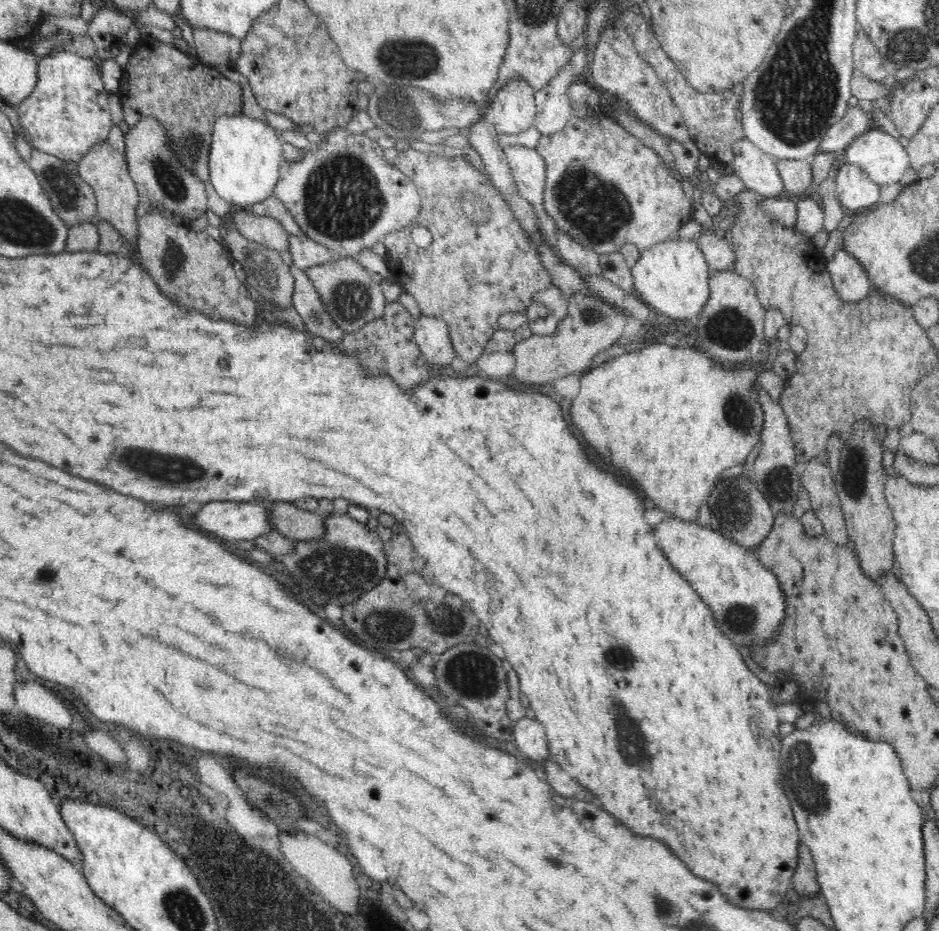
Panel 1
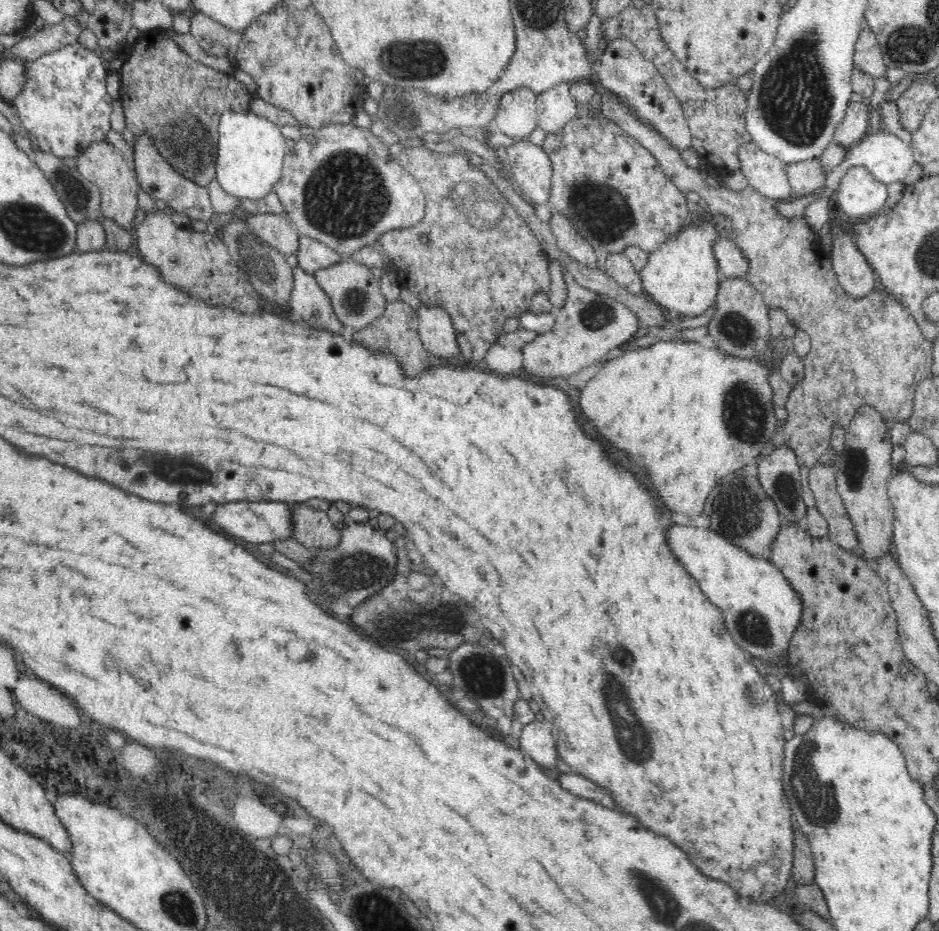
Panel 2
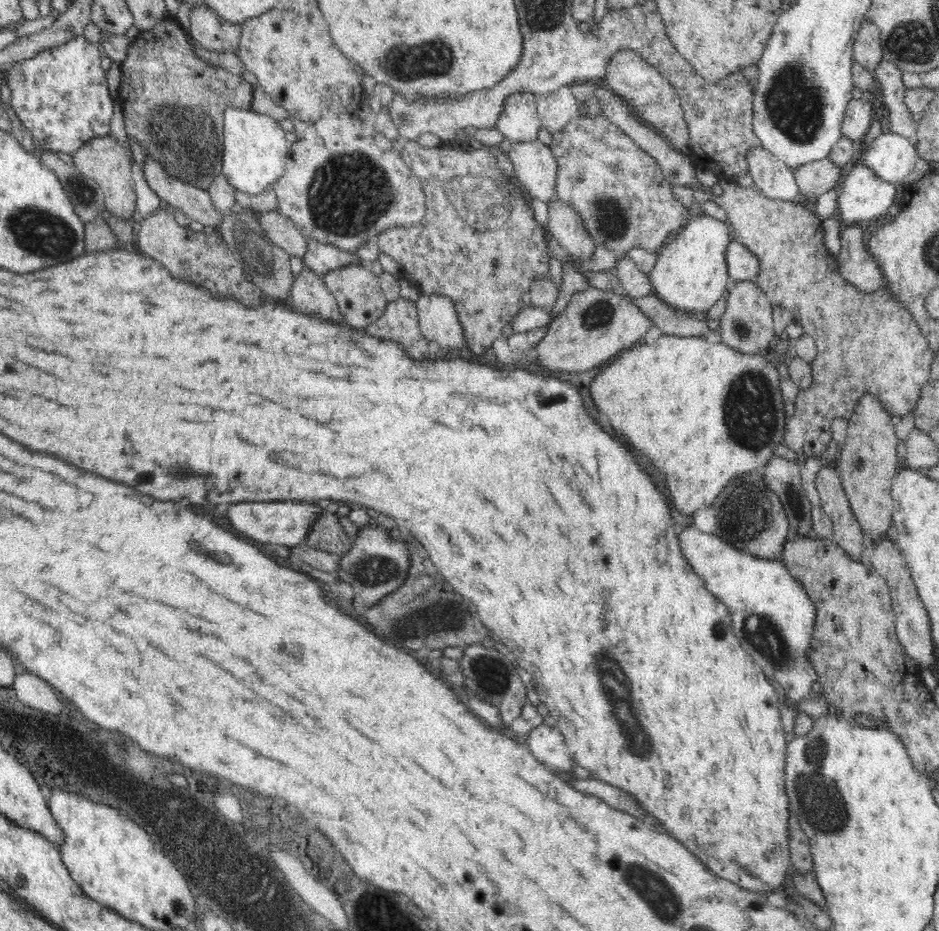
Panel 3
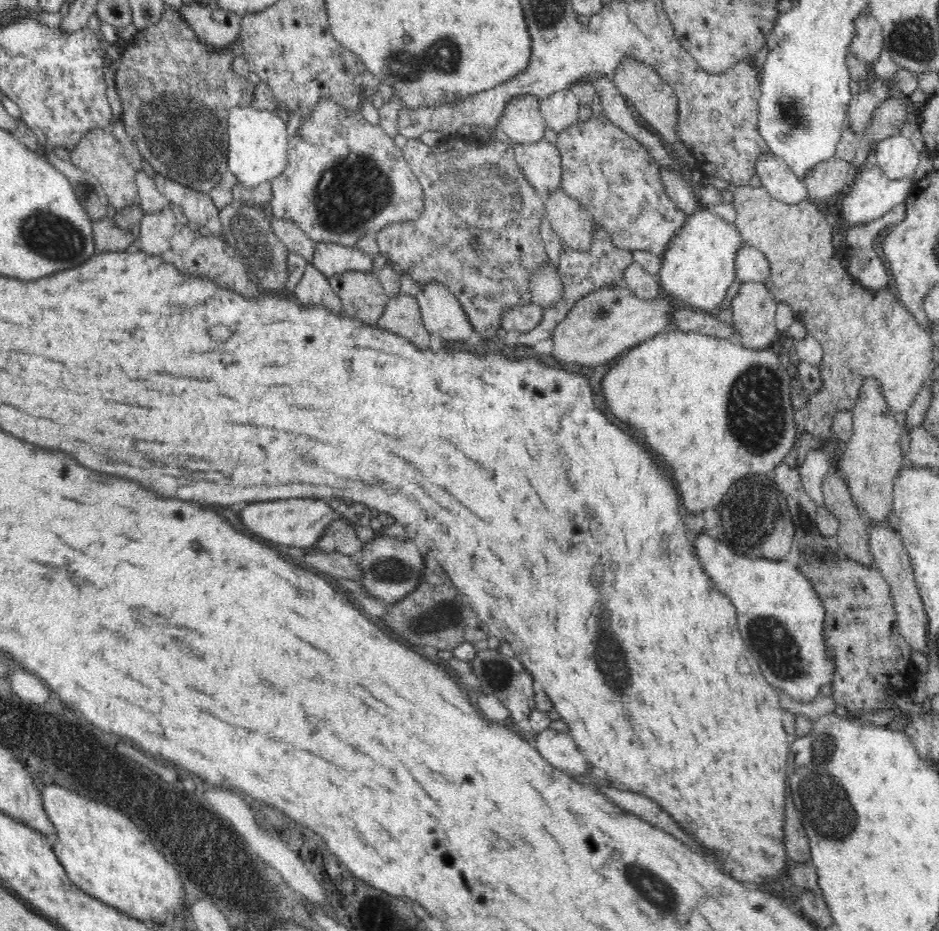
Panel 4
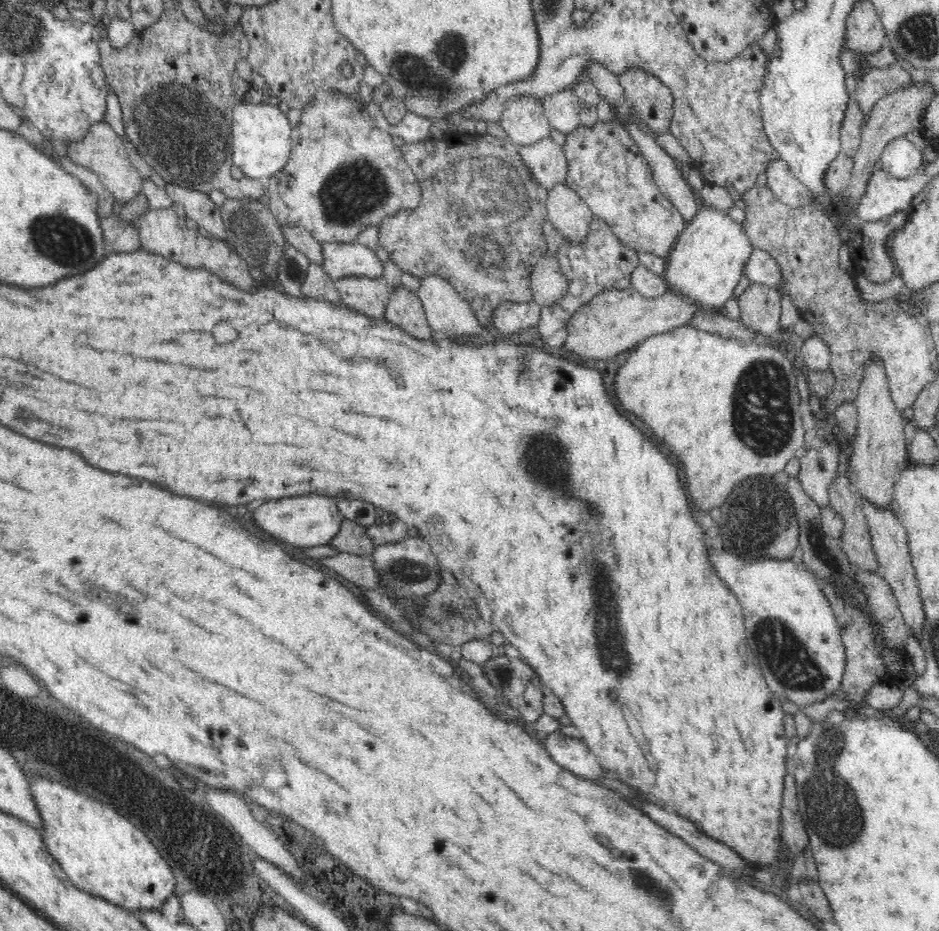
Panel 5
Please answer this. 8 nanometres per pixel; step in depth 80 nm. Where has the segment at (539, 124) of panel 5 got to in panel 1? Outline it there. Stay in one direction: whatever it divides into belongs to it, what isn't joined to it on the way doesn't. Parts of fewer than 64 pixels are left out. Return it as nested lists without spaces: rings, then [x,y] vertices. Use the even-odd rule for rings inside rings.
[[[512,78],[492,96],[490,118],[495,130],[515,136],[534,124],[535,89],[521,78]]]

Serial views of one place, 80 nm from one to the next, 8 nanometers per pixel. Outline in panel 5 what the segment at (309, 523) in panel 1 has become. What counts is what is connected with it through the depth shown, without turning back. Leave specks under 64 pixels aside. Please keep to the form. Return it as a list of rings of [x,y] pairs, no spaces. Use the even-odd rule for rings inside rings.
[[[348,519],[340,526],[340,532],[328,542],[328,545],[330,544],[342,553],[362,556],[374,554],[375,545],[366,533],[366,527]]]

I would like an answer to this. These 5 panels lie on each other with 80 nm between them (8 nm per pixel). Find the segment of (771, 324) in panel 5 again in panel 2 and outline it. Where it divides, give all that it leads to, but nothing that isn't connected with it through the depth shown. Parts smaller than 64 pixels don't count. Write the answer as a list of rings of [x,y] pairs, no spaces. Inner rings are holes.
[[[721,277],[716,296],[717,311],[711,321],[706,324],[707,335],[714,340],[714,346],[737,358],[756,358],[769,340],[770,319],[768,306],[758,289],[746,278]]]

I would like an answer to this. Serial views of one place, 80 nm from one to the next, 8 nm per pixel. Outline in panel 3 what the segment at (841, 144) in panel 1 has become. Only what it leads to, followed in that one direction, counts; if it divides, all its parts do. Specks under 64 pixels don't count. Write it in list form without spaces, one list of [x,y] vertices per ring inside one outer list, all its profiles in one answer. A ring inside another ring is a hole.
[[[853,98],[847,105],[847,111],[842,123],[841,136],[851,142],[861,143],[873,121],[873,100]]]

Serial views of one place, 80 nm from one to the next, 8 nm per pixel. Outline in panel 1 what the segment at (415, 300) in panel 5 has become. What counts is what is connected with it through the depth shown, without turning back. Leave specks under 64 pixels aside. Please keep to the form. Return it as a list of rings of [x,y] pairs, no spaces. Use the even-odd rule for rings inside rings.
[[[393,301],[385,306],[380,318],[348,333],[340,344],[349,356],[356,356],[359,359],[363,370],[368,372],[370,376],[386,374],[397,383],[398,387],[407,391],[420,386],[422,376],[428,366],[418,344],[413,340],[416,321],[400,301]]]

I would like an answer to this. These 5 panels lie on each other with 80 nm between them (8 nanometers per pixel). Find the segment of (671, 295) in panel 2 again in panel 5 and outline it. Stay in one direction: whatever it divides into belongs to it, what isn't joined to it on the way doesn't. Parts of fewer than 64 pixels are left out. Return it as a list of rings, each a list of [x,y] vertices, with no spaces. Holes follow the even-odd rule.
[[[702,205],[698,214],[686,222],[684,230],[676,238],[663,278],[672,292],[688,295],[706,308],[721,311],[744,275],[744,266],[752,256],[753,249],[740,223],[734,221],[726,211]]]

